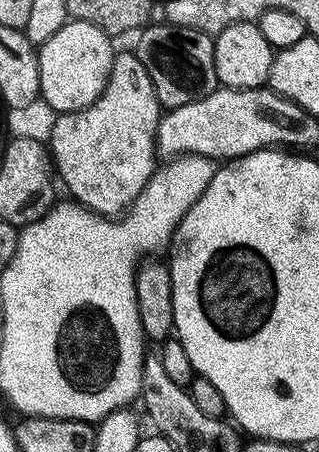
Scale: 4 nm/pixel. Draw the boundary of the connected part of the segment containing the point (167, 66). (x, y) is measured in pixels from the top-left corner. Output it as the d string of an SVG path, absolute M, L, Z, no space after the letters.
M148 23L139 30L140 42L134 46L134 52L150 75L161 106L165 110L171 110L186 103L194 103L214 92L218 88L218 82L214 67L213 38L204 31L159 24Z

